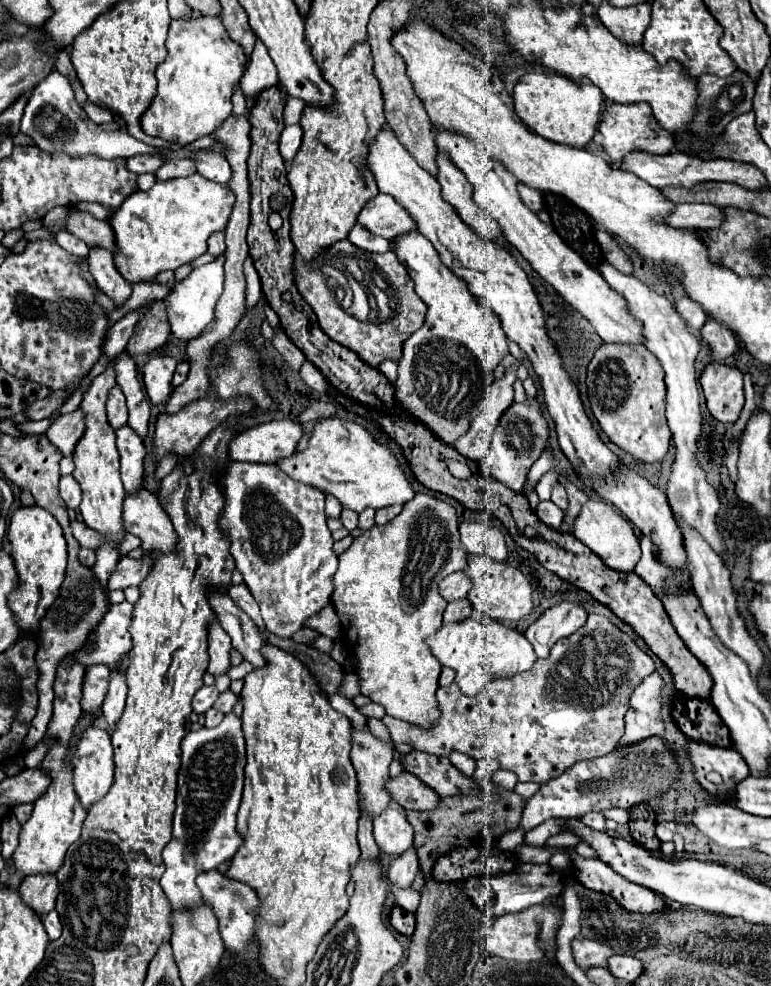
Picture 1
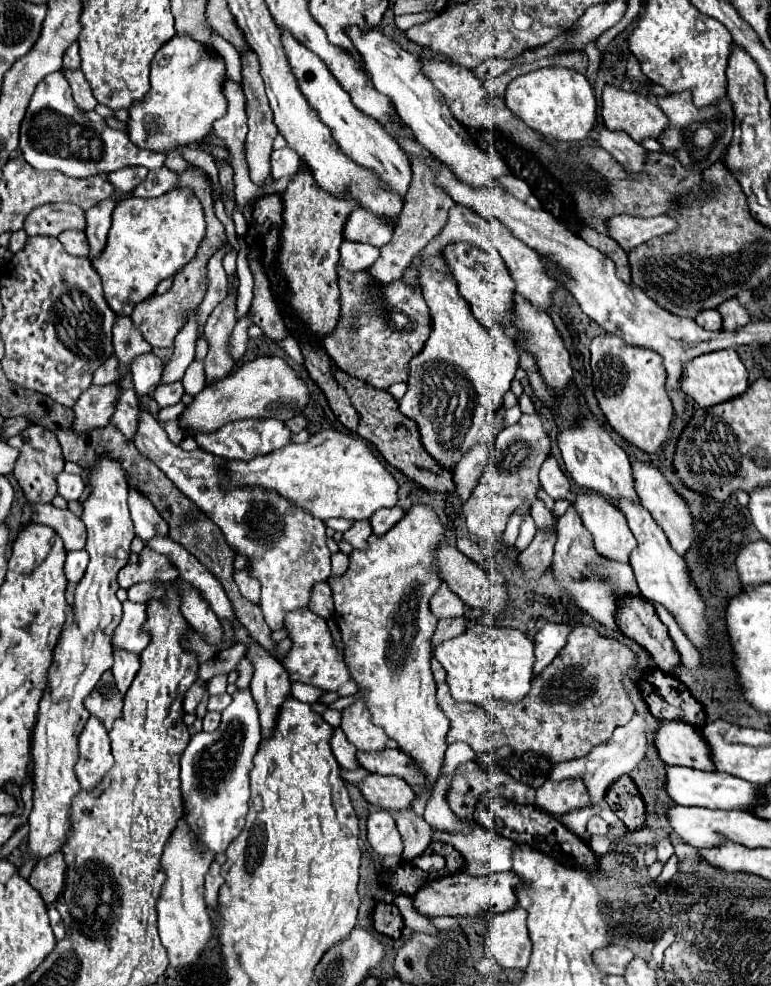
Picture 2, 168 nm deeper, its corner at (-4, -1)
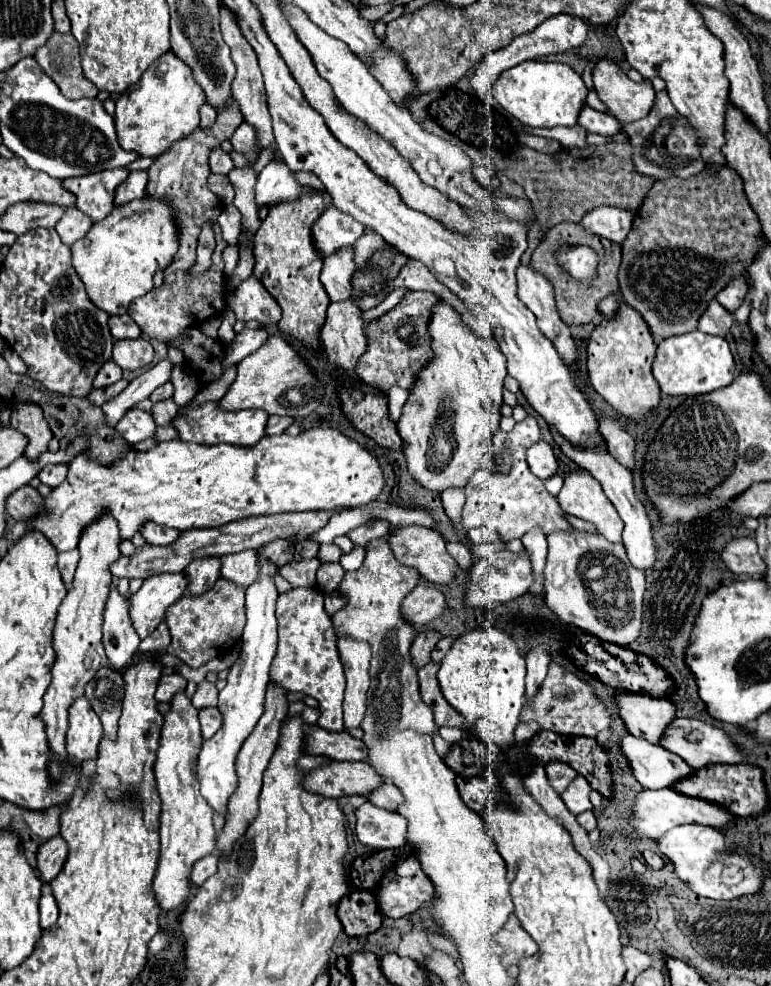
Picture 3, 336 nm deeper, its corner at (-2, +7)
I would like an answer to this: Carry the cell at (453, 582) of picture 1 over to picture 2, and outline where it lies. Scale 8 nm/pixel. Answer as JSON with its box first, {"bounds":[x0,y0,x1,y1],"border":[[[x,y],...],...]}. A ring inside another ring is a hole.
{"bounds":[429,585,465,619],"border":[[[441,585],[437,589],[437,593],[431,597],[429,605],[431,605],[431,611],[435,613],[437,619],[461,617],[465,611],[461,597],[455,597],[455,593],[451,593],[451,589],[447,589],[447,585]]]}

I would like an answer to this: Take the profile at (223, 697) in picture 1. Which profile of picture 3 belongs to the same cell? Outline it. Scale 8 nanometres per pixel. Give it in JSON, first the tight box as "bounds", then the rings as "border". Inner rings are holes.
{"bounds":[193,681,217,709],"border":[[[203,681],[197,685],[197,691],[193,693],[193,705],[197,709],[205,709],[205,707],[215,707],[217,705],[217,687],[209,681]]]}

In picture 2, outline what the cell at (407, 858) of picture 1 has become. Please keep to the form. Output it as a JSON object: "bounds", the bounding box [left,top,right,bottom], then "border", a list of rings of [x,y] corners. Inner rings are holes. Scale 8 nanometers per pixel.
{"bounds":[395,809,433,861],"border":[[[413,809],[397,811],[395,813],[395,821],[397,821],[397,827],[401,831],[403,845],[405,845],[401,859],[403,861],[413,861],[415,857],[423,855],[423,851],[431,843],[431,835],[433,835],[433,831],[427,825],[427,821],[423,817],[417,817],[413,813]]]}

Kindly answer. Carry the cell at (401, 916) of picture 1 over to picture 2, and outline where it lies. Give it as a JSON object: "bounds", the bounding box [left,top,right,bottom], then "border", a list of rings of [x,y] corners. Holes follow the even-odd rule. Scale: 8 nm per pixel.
{"bounds":[373,901,403,939],"border":[[[385,901],[379,903],[373,911],[373,921],[375,921],[375,929],[383,935],[389,935],[393,939],[401,937],[403,931],[403,917],[399,915],[399,909],[393,905],[393,901]]]}

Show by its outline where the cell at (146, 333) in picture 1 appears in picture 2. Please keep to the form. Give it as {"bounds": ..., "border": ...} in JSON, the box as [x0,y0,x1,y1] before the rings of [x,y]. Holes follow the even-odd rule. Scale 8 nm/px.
{"bounds":[131,167,225,347],"border":[[[193,167],[189,171],[183,171],[181,173],[181,187],[189,187],[195,191],[195,195],[201,199],[203,207],[205,207],[205,219],[207,219],[207,235],[195,255],[193,261],[189,261],[185,265],[185,269],[181,269],[175,277],[173,277],[173,287],[163,293],[163,295],[151,295],[149,299],[141,301],[139,305],[135,305],[133,313],[131,313],[131,319],[133,319],[133,325],[143,333],[145,341],[151,345],[151,347],[171,347],[173,345],[173,339],[177,335],[177,331],[183,327],[185,319],[187,319],[187,311],[191,311],[193,307],[197,307],[203,297],[205,297],[205,291],[207,291],[207,279],[205,279],[205,265],[209,261],[209,257],[225,243],[225,227],[223,223],[215,217],[215,211],[213,211],[213,199],[211,199],[211,189],[209,189],[209,183],[203,175],[201,169]]]}

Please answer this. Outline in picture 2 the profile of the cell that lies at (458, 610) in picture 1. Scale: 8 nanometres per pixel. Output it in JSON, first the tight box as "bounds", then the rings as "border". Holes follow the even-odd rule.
{"bounds":[433,617,465,647],"border":[[[449,617],[449,619],[439,619],[437,623],[437,631],[433,635],[433,647],[447,641],[447,639],[453,639],[457,635],[461,635],[465,631],[465,617]]]}

